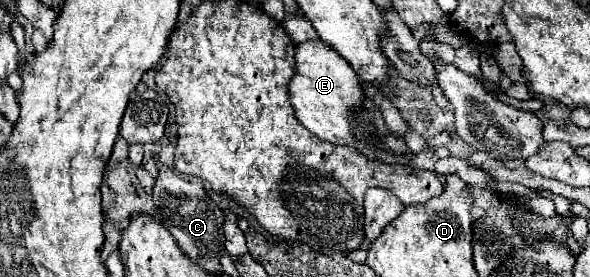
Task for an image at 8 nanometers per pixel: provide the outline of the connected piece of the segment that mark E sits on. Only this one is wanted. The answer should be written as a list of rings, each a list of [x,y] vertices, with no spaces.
[[[306,40],[296,46],[296,76],[290,78],[288,92],[294,116],[318,138],[332,144],[358,146],[362,138],[356,138],[352,108],[362,104],[362,88],[358,86],[356,72],[350,64],[334,52],[334,48],[322,44],[320,40]]]

